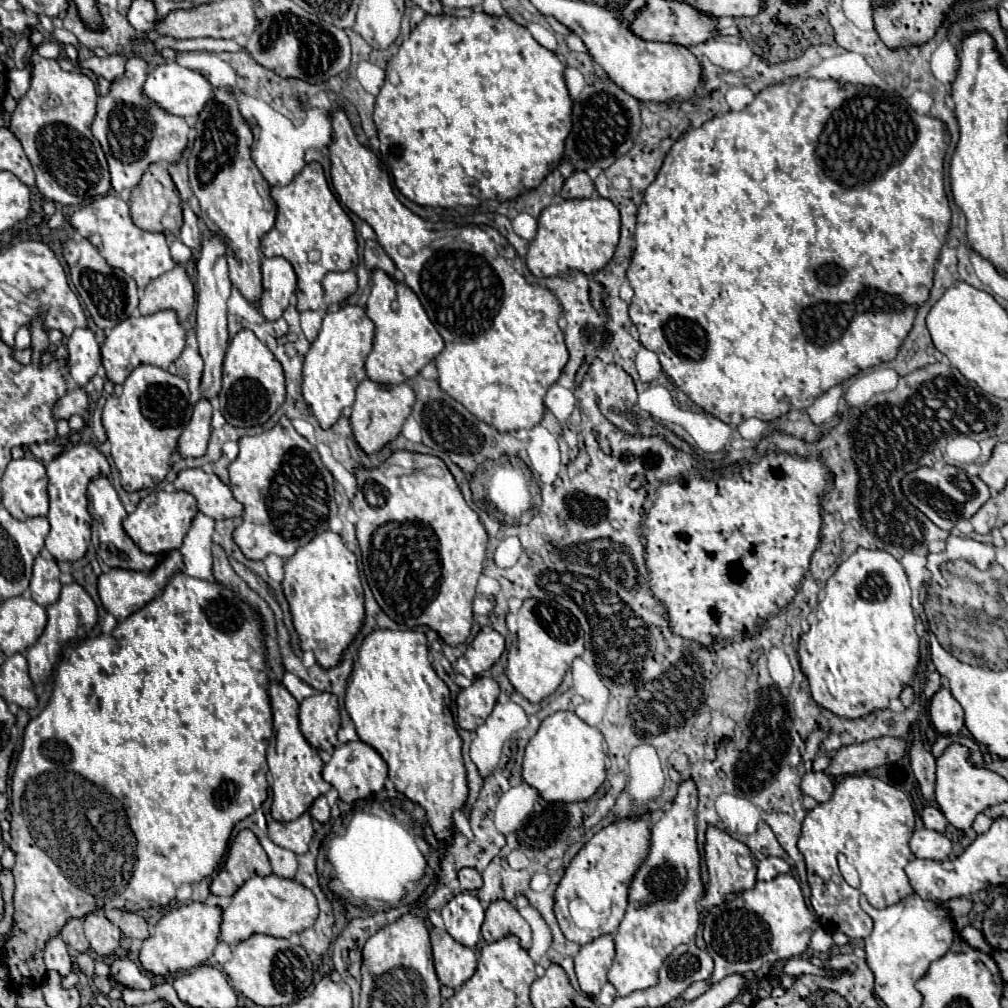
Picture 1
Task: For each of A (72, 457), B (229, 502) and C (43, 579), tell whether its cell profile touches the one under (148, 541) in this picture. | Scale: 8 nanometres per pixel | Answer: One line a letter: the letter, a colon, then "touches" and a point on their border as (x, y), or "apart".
A: apart
B: touches (192, 496)
C: apart

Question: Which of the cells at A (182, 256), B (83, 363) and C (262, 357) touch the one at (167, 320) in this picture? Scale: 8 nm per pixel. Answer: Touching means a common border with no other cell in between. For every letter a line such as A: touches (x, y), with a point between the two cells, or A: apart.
A: apart
B: touches (100, 357)
C: apart

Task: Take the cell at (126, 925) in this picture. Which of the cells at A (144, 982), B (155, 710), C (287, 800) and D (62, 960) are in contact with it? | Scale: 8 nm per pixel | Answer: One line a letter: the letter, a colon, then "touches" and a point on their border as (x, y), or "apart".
A: apart
B: touches (119, 908)
C: apart
D: apart

